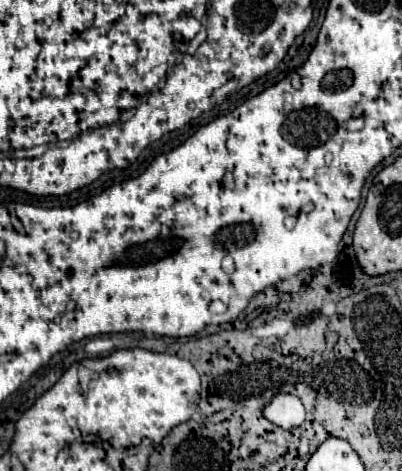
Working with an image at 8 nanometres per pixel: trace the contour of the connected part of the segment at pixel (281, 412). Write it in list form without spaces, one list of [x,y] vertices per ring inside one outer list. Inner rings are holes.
[[[276,394],[262,410],[264,418],[270,420],[272,424],[276,424],[278,428],[284,430],[292,430],[296,426],[302,426],[306,420],[306,410],[304,404],[298,396],[294,394]]]

